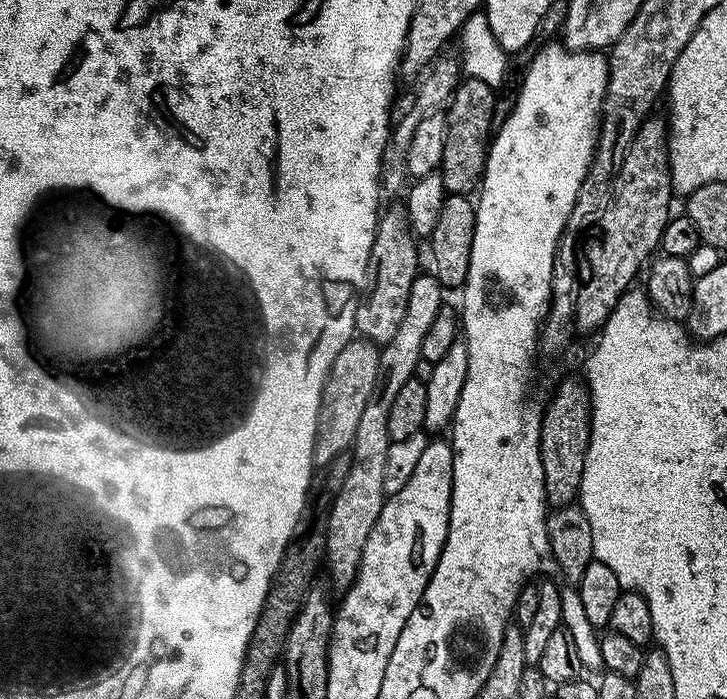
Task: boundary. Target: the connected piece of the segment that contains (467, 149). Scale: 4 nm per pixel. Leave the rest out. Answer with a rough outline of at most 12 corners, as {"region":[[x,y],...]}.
{"region":[[461,79],[446,105],[440,177],[471,197],[484,179],[497,93]]}

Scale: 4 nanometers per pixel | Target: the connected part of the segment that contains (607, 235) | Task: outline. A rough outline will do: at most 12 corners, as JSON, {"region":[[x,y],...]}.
{"region":[[640,121],[583,265],[574,321],[599,333],[661,247],[668,121]]}

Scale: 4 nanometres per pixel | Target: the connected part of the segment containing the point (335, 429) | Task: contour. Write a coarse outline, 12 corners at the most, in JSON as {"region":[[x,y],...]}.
{"region":[[353,338],[324,384],[315,463],[351,449],[380,348]]}

